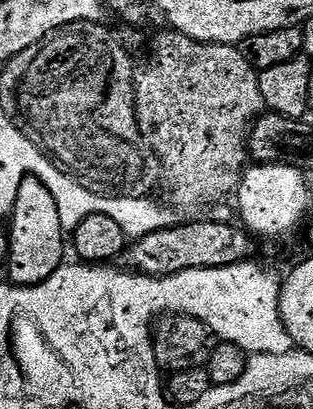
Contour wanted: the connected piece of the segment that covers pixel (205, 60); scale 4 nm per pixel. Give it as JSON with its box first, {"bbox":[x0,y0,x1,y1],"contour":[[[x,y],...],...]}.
{"bbox":[133,29,266,207],"contour":[[[161,29],[156,32],[153,44],[149,47],[149,60],[145,64],[140,64],[133,81],[133,104],[137,110],[137,124],[141,130],[141,135],[145,138],[150,151],[156,155],[157,160],[161,162],[164,178],[169,179],[169,187],[173,190],[173,195],[177,199],[182,199],[185,203],[197,207],[200,203],[217,203],[220,199],[225,199],[234,194],[237,188],[241,186],[241,177],[247,170],[247,136],[259,116],[266,110],[263,101],[263,93],[259,93],[259,74],[256,67],[243,57],[240,46],[232,43],[204,43],[198,39],[187,37],[183,33],[172,29]]]}

